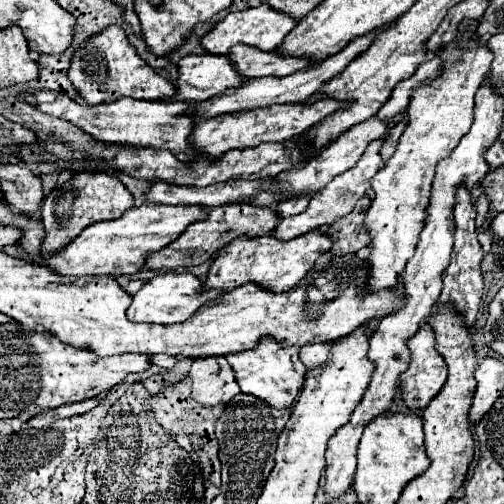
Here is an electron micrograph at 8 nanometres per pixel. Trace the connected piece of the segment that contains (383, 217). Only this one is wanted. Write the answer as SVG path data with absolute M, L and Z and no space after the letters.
M462 22L462 26L458 26L460 36L436 52L442 58L442 78L430 86L418 86L418 90L414 90L408 106L408 126L396 146L396 152L372 178L376 198L364 218L364 226L372 236L366 292L396 286L408 258L416 250L418 236L426 222L436 164L446 158L466 130L470 130L470 122L474 120L474 94L484 82L492 62L490 50L476 36L476 28L478 22Z

